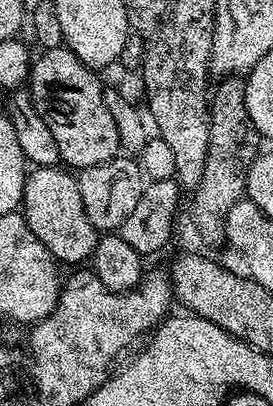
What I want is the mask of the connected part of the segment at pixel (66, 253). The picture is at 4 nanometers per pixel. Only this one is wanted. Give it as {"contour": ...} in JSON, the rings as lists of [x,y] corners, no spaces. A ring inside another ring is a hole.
{"contour":[[[60,165],[36,167],[33,172],[33,175],[31,172],[24,180],[22,214],[30,225],[34,237],[38,237],[38,241],[46,245],[53,259],[61,264],[80,263],[83,259],[91,260],[98,232],[90,217],[86,217],[77,176]]]}

